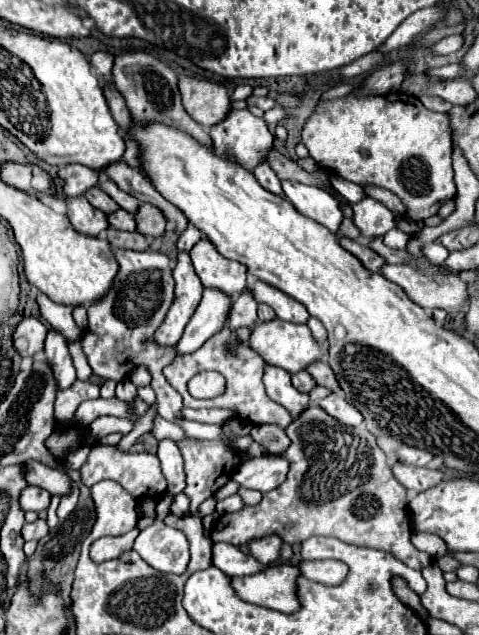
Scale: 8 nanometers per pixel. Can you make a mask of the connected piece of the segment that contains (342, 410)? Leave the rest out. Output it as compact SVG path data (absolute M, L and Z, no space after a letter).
M338 393L326 395L326 397L320 401L320 407L326 409L326 413L330 413L334 419L342 421L344 425L356 427L356 425L360 425L362 419L364 419L364 417L360 415L360 411L354 409L354 405L350 405L350 403L346 401L346 397L344 397L344 395L338 395Z

